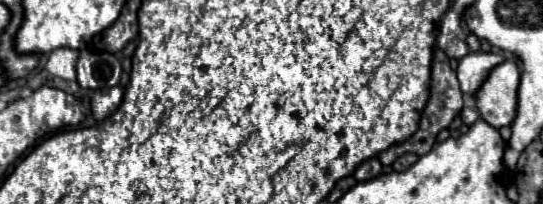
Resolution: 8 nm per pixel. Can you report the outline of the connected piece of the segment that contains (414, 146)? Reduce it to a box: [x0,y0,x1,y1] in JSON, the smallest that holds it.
[398,48,462,156]

